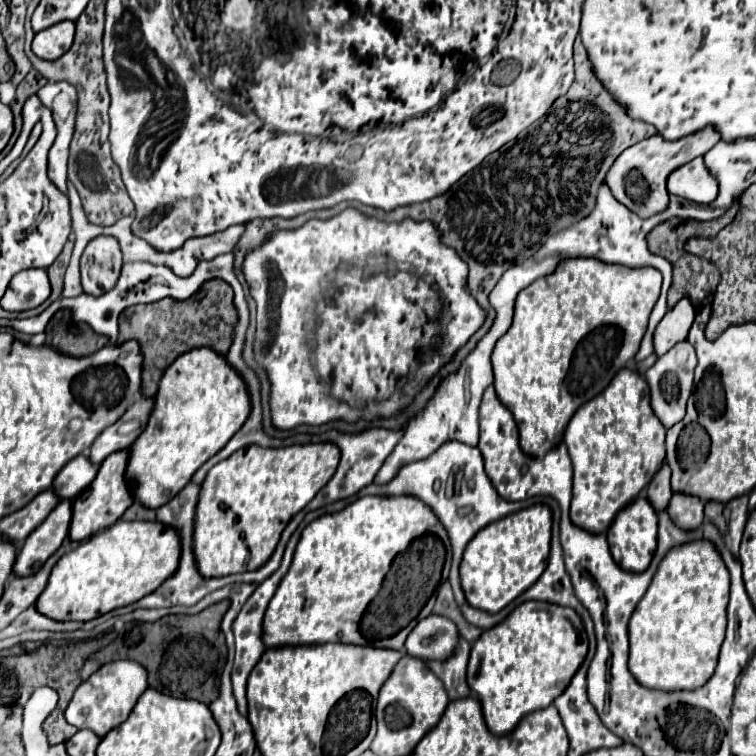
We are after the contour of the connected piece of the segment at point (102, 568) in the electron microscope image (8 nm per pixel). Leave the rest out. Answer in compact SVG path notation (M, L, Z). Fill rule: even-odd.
M115 522L79 548L67 552L51 570L47 588L37 600L39 610L55 620L93 620L105 612L137 602L157 590L181 560L181 536L163 522Z

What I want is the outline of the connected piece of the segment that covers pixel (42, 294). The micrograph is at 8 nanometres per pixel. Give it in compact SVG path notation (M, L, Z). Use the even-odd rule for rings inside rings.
M29 268L13 276L5 296L1 298L1 308L9 312L23 312L37 308L51 294L49 278L45 268Z

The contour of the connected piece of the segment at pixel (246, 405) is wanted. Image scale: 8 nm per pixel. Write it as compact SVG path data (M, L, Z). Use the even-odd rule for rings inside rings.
M193 348L187 354L181 354L163 374L159 392L155 396L155 414L151 414L147 430L133 442L131 462L127 468L127 480L131 482L135 500L139 500L147 508L159 508L177 496L191 476L225 444L241 430L245 420L251 414L251 394L243 376L235 366L227 362L227 358L215 350Z

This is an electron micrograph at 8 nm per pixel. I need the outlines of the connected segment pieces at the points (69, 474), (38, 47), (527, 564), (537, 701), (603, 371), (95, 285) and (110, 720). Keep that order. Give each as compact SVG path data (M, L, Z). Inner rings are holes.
M77 456L67 462L67 466L57 474L53 490L59 492L61 498L75 498L83 490L87 490L87 486L91 486L97 472L99 464L93 464L89 456Z
M71 20L57 22L55 26L49 26L47 30L35 34L33 52L43 60L55 60L71 48L73 34L75 34L75 22Z
M535 504L485 526L485 530L469 542L461 562L461 586L467 602L485 612L499 612L531 588L547 568L551 524L553 516L549 506Z
M523 602L503 624L485 630L471 648L467 682L481 700L489 730L509 734L525 714L547 708L567 688L587 650L579 614L551 602Z
M563 258L559 262L559 266L555 268L553 274L543 276L539 280L535 280L531 286L527 286L525 290L519 292L517 300L515 300L515 316L513 316L513 324L511 328L503 334L503 338L497 340L497 346L493 350L491 362L493 362L493 372L495 372L495 390L499 400L503 400L503 404L513 412L515 422L519 426L519 438L521 438L521 448L523 452L531 454L531 456L543 456L547 454L551 448L555 448L561 440L563 440L563 432L565 426L569 422L569 418L575 414L575 410L585 404L587 400L595 398L599 392L603 392L607 388L607 384L611 382L611 378L627 366L627 362L631 362L639 350L639 342L647 330L647 320L649 314L659 298L661 292L661 274L659 270L645 266L645 268L629 268L629 266L621 266L621 264L607 264L595 258Z
M115 236L93 238L81 256L81 284L87 294L103 294L111 290L119 278L122 252Z
M115 660L103 664L97 672L93 672L85 682L79 684L79 688L73 694L73 700L69 702L65 710L65 718L75 728L89 728L97 736L105 736L111 728L119 726L127 720L129 712L133 710L137 698L147 690L147 670L139 666L139 662L131 660Z

